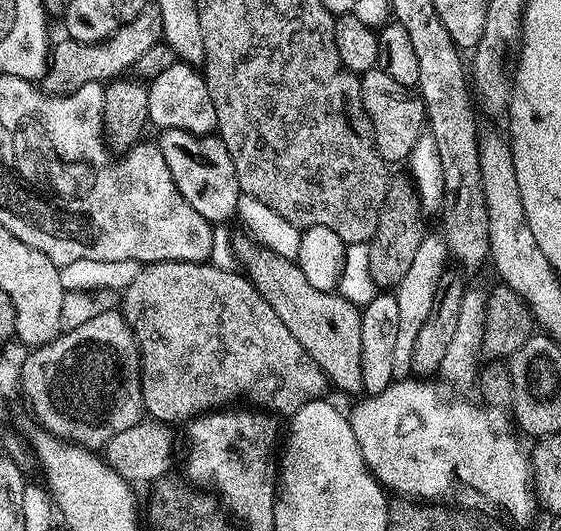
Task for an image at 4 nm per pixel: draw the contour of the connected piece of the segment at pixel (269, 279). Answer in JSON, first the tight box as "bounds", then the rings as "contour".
{"bounds":[236,240,363,395],"contour":[[[252,240],[240,243],[236,255],[240,263],[245,264],[244,271],[263,300],[275,308],[275,316],[287,324],[287,332],[295,336],[307,356],[323,371],[325,382],[345,394],[360,395],[363,391],[363,364],[359,352],[361,310],[340,293],[311,288],[296,261],[281,258]]]}

